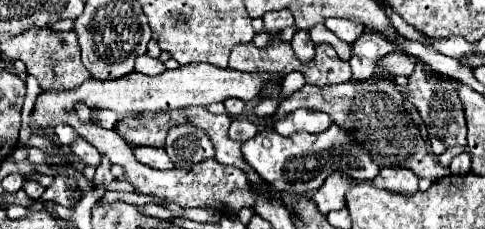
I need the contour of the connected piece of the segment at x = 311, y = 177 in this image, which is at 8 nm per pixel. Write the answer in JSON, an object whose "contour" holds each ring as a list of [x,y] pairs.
{"contour":[[[332,124],[322,134],[296,132],[288,138],[280,136],[274,130],[258,132],[254,138],[242,144],[242,156],[250,164],[250,168],[274,190],[288,194],[308,194],[322,186],[322,182],[330,176],[332,170],[344,170],[356,180],[372,180],[380,168],[368,158],[368,154],[336,124]]]}

